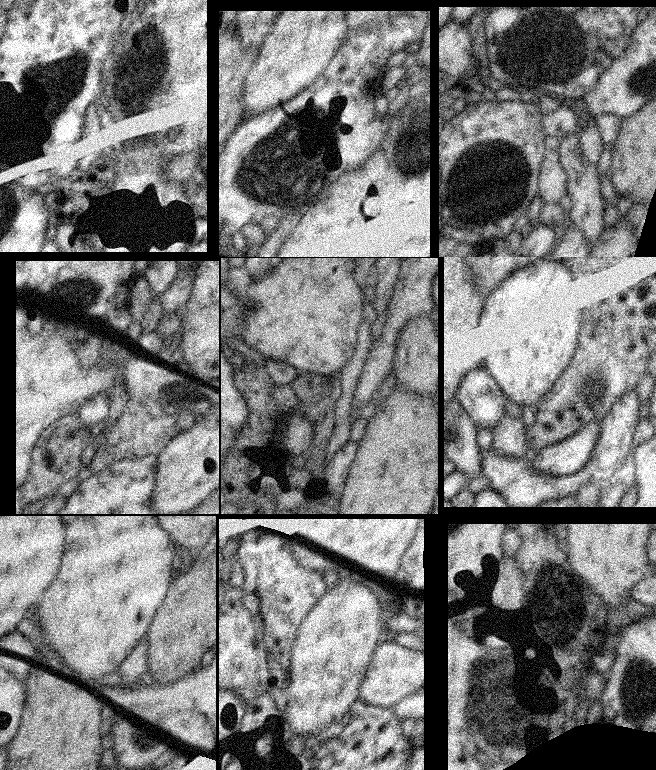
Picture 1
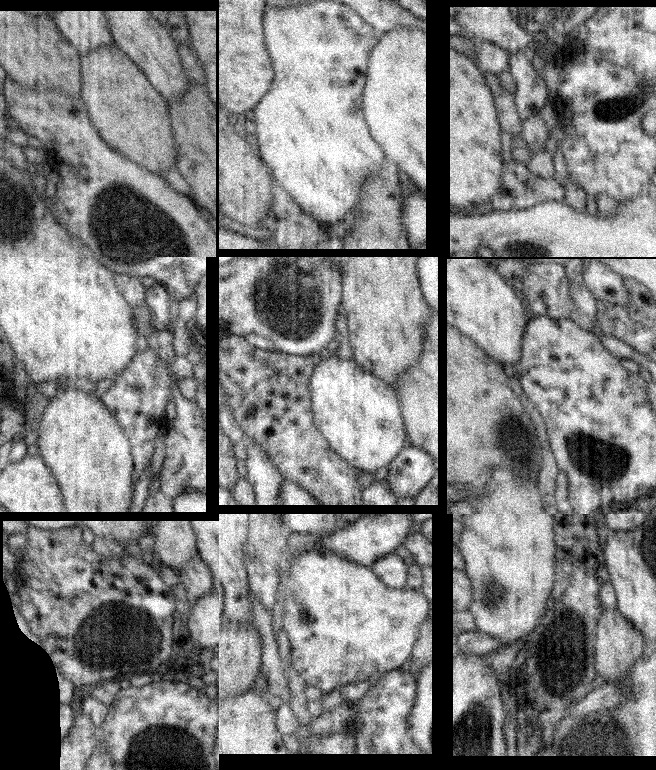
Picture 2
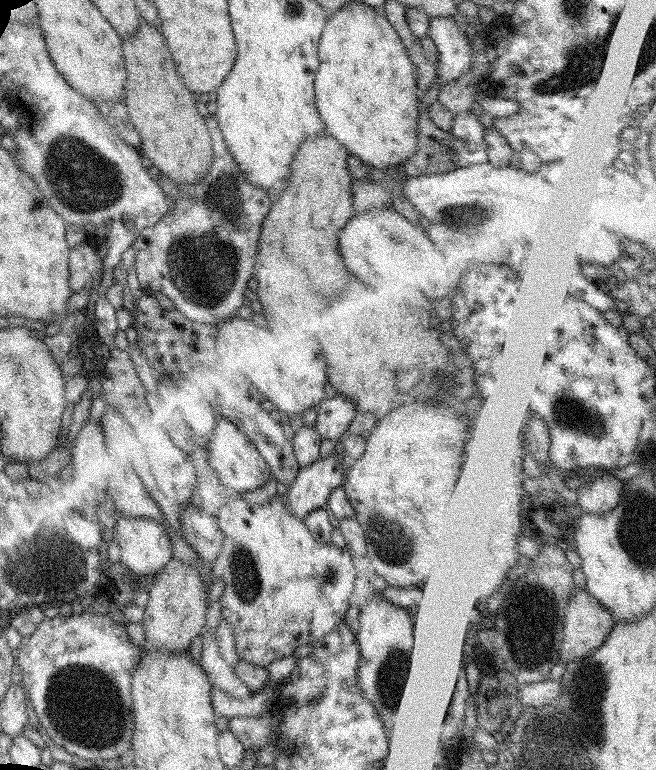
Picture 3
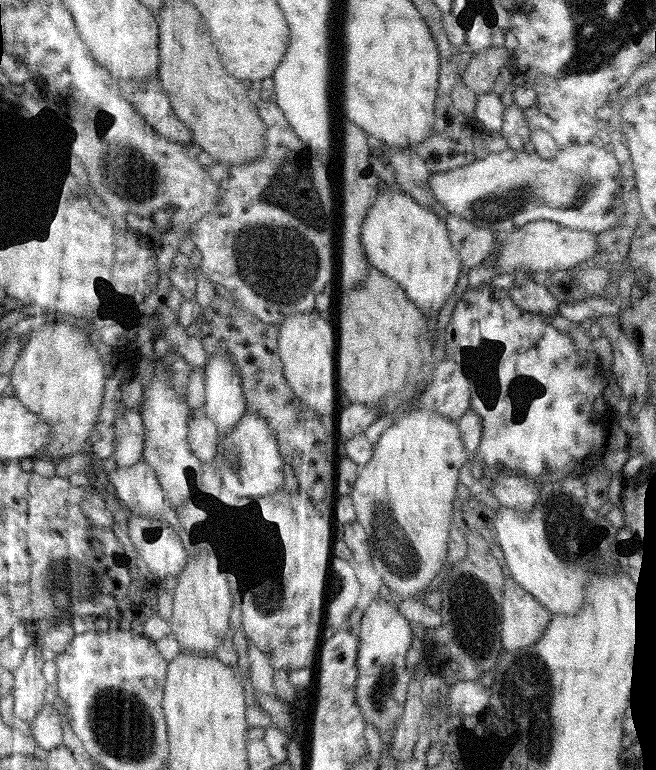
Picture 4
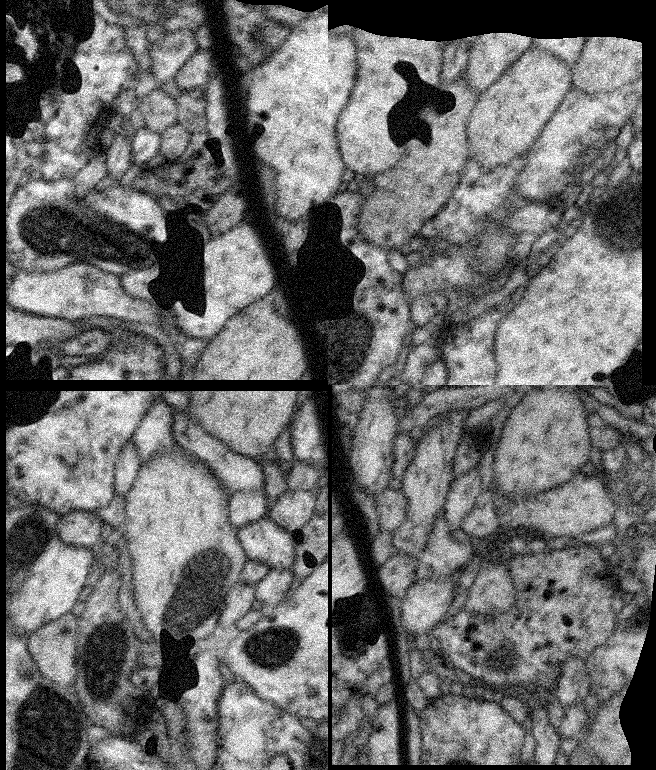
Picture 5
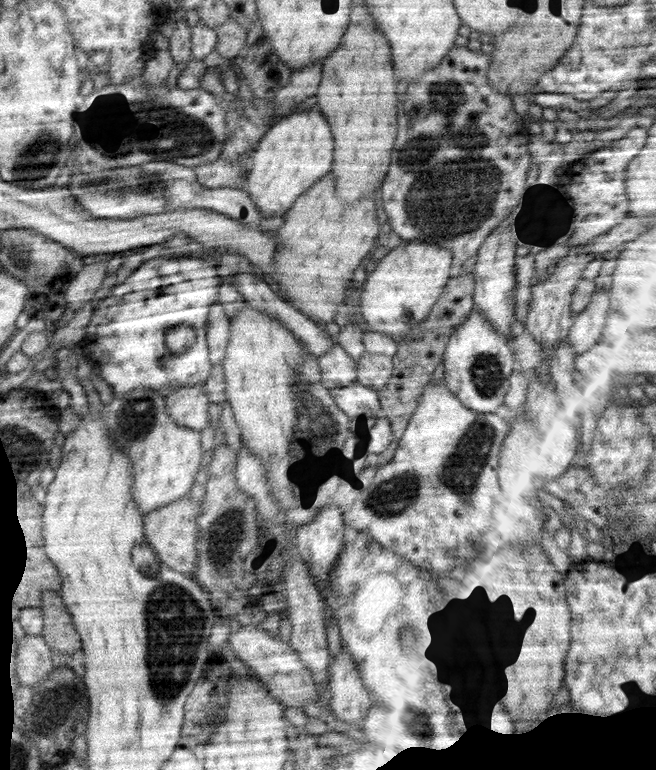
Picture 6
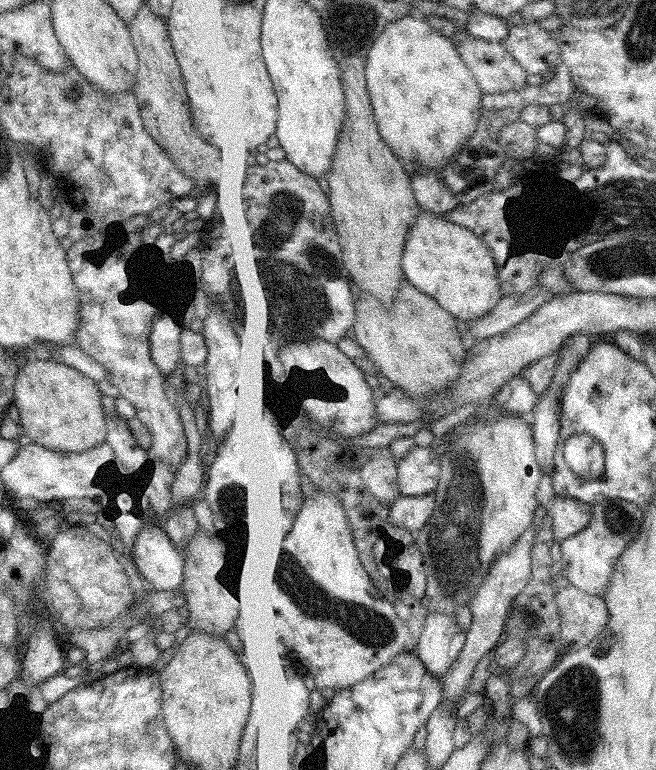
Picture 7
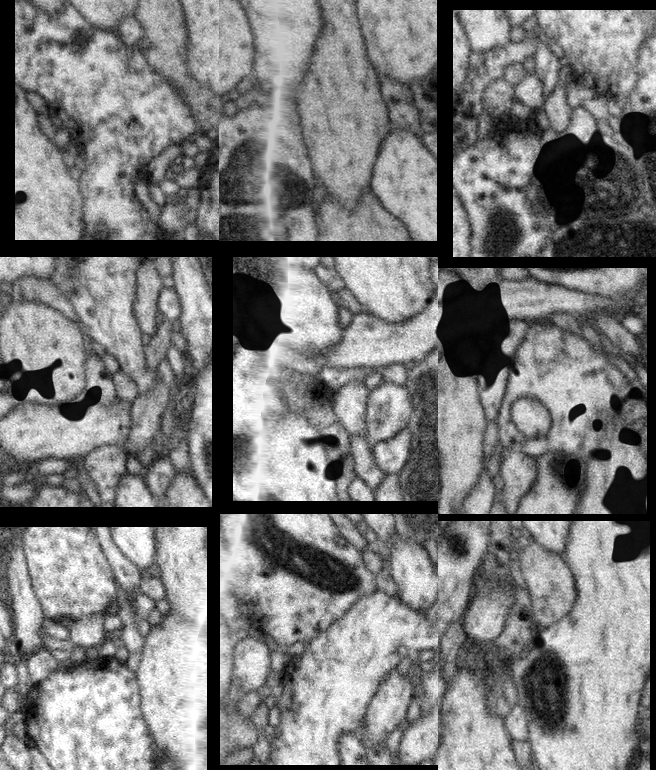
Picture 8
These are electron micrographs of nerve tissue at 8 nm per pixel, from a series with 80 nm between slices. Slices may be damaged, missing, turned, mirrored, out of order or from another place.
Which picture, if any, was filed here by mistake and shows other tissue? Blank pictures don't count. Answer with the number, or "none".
none

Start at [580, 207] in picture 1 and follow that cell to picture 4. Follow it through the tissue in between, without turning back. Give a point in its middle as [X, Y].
[29, 686]

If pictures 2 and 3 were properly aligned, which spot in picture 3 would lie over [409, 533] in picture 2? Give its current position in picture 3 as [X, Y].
[331, 489]

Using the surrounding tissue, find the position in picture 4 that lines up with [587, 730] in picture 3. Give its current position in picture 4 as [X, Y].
[529, 731]

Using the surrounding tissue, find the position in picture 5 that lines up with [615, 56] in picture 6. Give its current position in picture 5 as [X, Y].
[499, 200]

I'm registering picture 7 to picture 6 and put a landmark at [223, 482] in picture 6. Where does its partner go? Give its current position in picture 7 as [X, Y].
[539, 581]

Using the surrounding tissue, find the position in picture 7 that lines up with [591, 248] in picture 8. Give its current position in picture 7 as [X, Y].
[625, 260]

